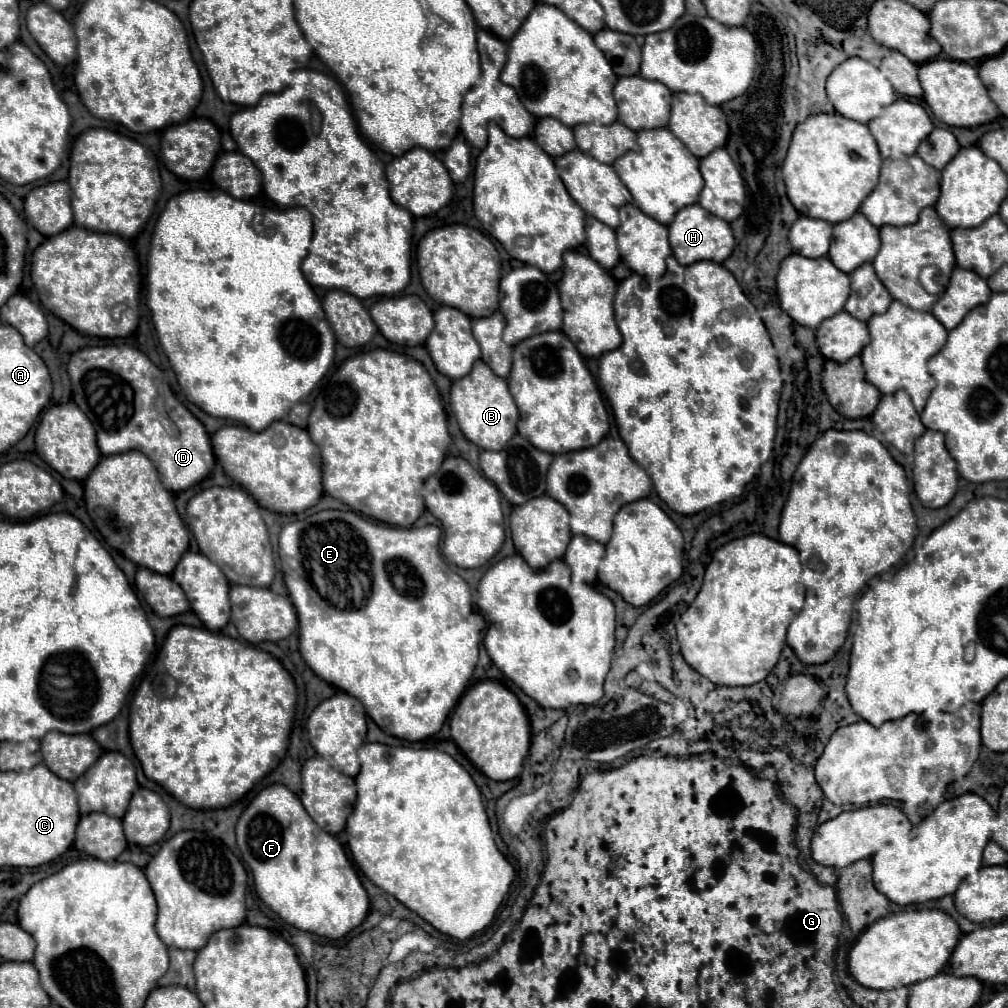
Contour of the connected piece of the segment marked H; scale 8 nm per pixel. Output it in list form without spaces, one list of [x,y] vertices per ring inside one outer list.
[[[699,205],[685,207],[675,215],[673,223],[669,225],[669,243],[671,243],[675,259],[683,265],[691,265],[697,261],[723,263],[733,253],[733,247],[735,247],[735,239],[733,239],[729,223],[711,215]]]

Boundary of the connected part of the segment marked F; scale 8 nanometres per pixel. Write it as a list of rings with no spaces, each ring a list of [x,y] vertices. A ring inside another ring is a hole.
[[[273,783],[265,787],[241,813],[235,825],[235,833],[237,833],[237,847],[241,851],[241,857],[253,873],[255,891],[259,899],[289,925],[327,939],[341,939],[363,923],[369,911],[369,895],[353,863],[349,861],[341,843],[333,835],[325,833],[307,815],[299,797],[293,791],[289,791],[285,785]]]

